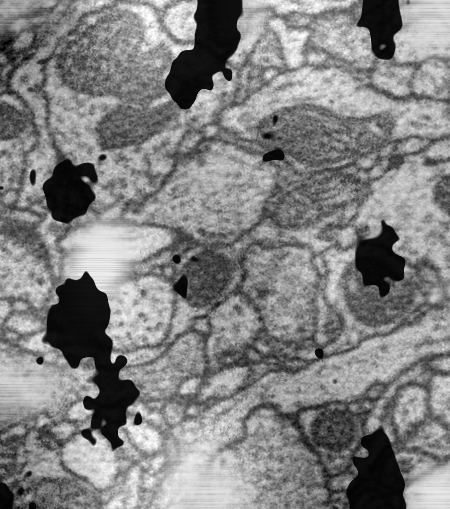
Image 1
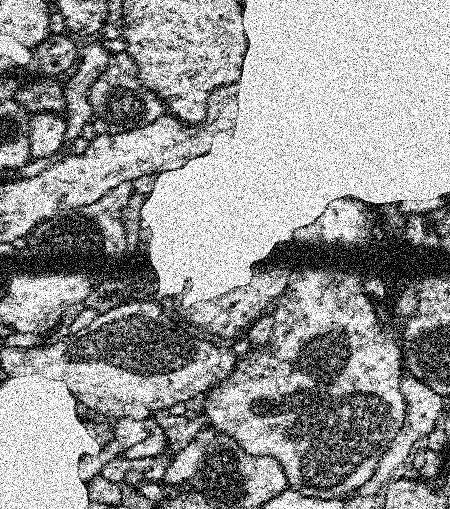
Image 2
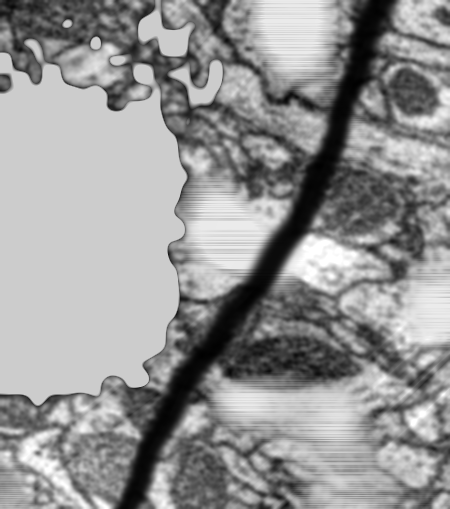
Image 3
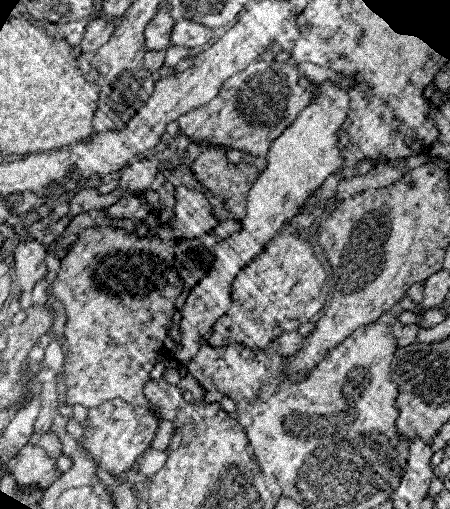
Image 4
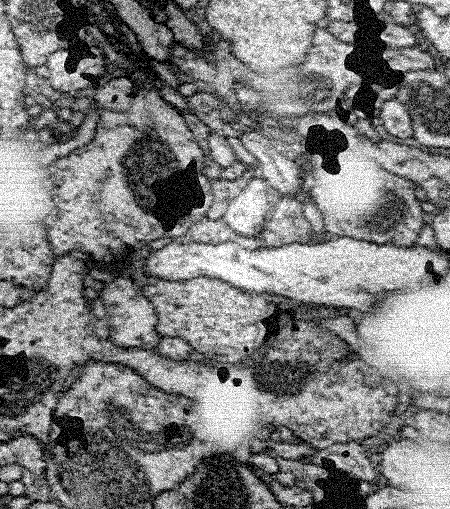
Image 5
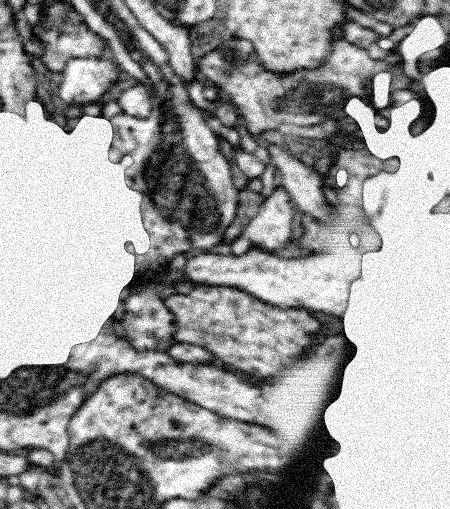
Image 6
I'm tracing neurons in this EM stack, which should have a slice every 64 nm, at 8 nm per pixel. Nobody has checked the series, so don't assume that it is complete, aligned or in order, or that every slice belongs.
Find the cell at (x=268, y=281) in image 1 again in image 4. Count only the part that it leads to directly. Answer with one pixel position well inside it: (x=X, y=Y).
(x=230, y=184)

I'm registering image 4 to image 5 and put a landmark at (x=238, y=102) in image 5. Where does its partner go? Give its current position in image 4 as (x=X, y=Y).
(x=99, y=166)

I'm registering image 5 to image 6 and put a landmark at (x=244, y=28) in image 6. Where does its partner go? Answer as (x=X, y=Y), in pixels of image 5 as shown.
(x=229, y=22)

